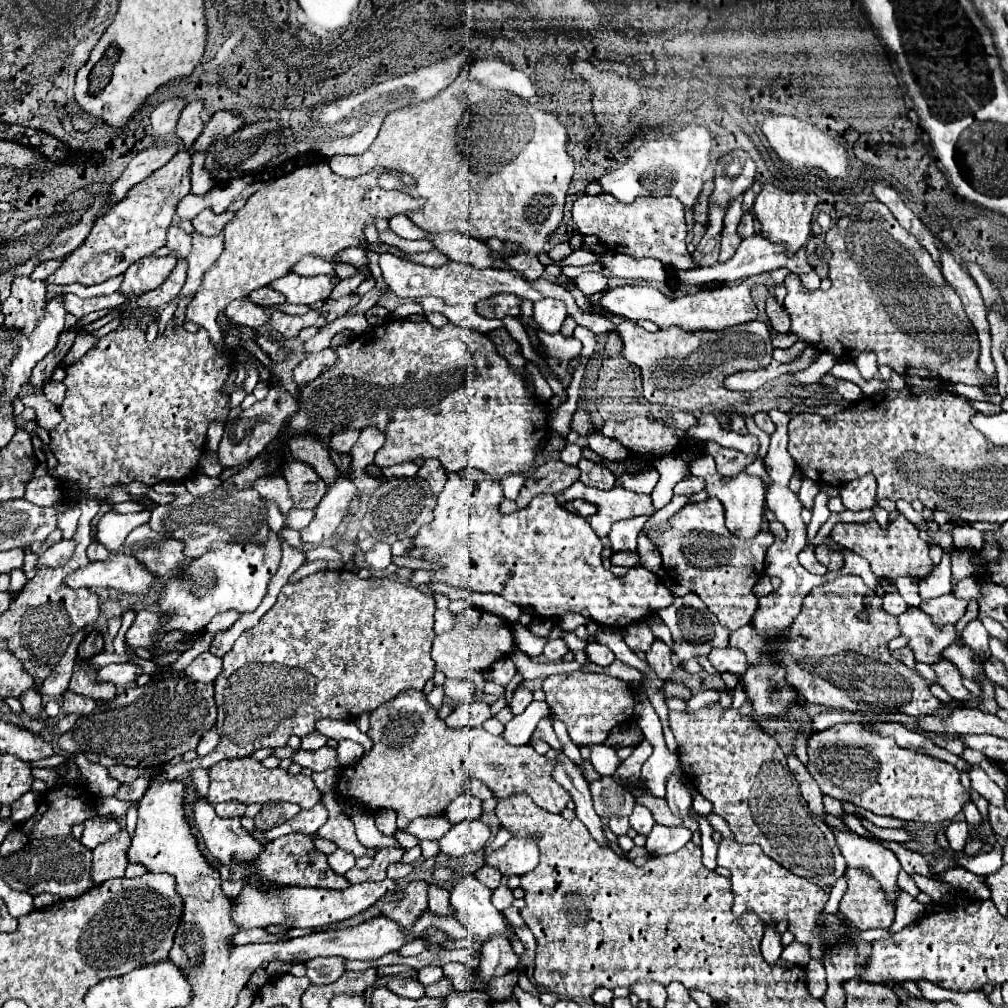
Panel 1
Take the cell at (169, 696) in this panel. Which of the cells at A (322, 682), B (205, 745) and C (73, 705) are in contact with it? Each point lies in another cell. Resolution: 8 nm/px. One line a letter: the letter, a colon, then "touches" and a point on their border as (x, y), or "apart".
A: touches (215, 705)
B: touches (202, 737)
C: touches (90, 712)

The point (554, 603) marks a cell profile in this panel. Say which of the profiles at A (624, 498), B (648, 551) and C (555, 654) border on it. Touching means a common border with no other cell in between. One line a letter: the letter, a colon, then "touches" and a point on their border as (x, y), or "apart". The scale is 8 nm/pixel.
A: touches (592, 528)
B: touches (651, 571)
C: apart

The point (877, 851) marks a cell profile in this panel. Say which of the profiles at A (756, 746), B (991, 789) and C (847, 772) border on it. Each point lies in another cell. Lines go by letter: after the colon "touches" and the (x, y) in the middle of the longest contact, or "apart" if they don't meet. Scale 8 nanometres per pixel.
A: touches (838, 847)
B: apart
C: apart

